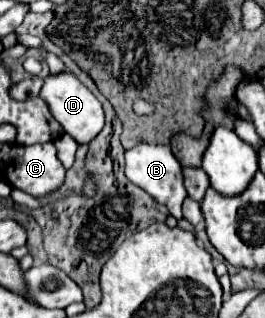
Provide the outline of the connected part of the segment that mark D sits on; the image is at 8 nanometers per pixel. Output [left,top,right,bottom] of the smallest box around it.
[41,73,105,145]

